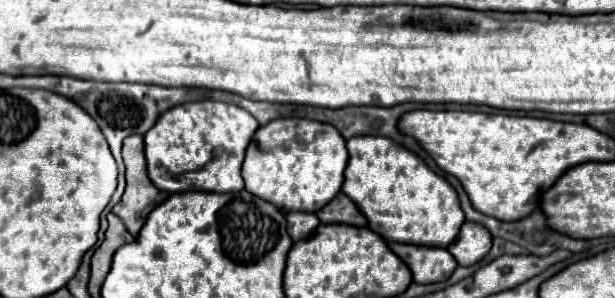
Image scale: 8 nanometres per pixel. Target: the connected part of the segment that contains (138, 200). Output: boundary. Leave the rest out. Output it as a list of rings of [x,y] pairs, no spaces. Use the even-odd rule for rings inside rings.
[[[132,135],[124,141],[122,157],[126,163],[126,193],[122,201],[112,209],[128,227],[130,235],[138,235],[148,215],[166,201],[168,193],[156,189],[146,173],[146,157],[144,157],[144,137]]]

